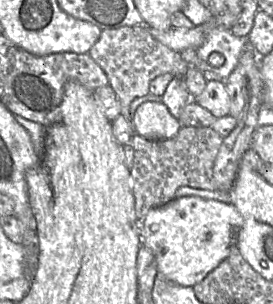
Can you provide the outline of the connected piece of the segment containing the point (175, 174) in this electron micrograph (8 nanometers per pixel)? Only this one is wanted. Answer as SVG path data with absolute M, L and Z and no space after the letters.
M182 126L176 136L166 140L150 141L134 133L130 144L134 148L134 161L130 171L132 191L135 199L137 226L141 230L141 221L153 208L161 207L175 198L181 186L196 189L217 190L213 177L213 167L224 138L210 127Z

